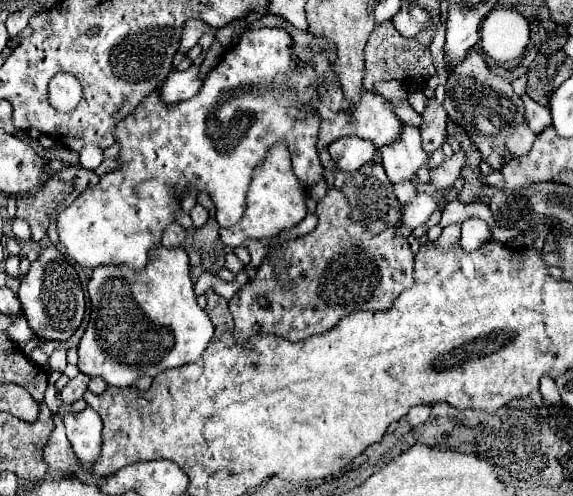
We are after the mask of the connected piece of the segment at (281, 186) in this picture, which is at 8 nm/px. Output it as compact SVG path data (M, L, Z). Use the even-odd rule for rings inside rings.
M276 144L274 150L268 152L268 158L254 170L250 190L248 190L248 208L240 222L232 228L220 228L220 238L226 246L236 248L242 246L244 240L272 240L282 230L296 226L306 216L306 204L304 204L306 192L302 182L296 184L296 176L290 168L290 154L284 144Z

